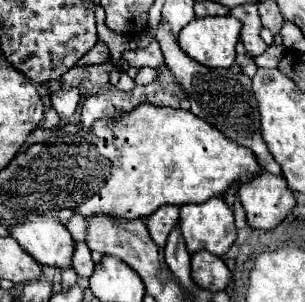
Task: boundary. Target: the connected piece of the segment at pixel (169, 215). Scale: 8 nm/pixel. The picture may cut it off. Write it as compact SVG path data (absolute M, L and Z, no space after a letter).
M162 205L146 219L146 227L148 227L152 239L156 241L156 245L160 245L160 247L166 245L170 231L178 223L178 209L180 207L176 207L176 205Z

